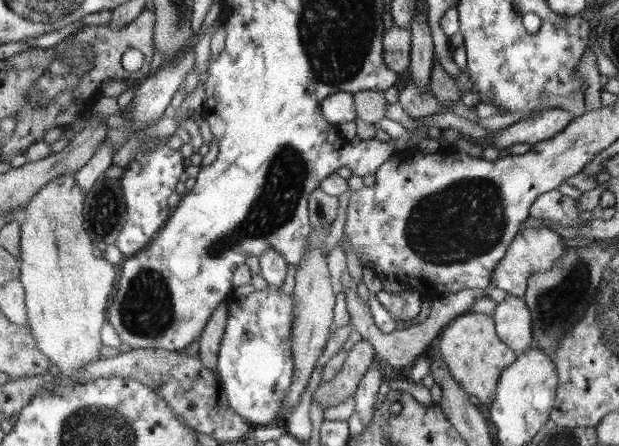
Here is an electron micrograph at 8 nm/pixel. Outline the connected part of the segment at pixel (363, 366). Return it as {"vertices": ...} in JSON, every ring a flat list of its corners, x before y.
{"vertices":[[358,338,354,339,354,346,347,353,338,374,312,394,311,402,317,402,323,410,342,405,350,397,354,398,358,384,362,382,362,377,366,375,376,356,371,344]]}

